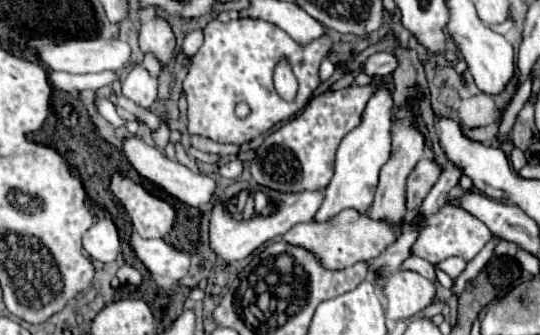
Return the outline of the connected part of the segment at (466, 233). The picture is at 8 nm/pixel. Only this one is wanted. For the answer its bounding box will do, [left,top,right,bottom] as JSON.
[410,204,490,264]

